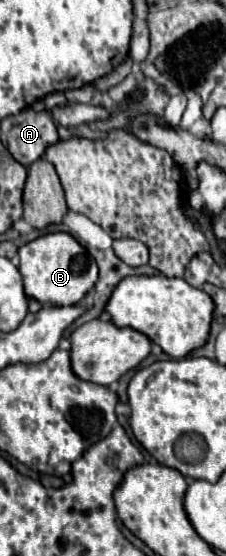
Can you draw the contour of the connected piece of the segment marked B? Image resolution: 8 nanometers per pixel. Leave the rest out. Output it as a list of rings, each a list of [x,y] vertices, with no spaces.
[[[49,233],[19,247],[19,259],[25,295],[37,299],[41,305],[77,305],[97,281],[95,259],[69,233]]]

